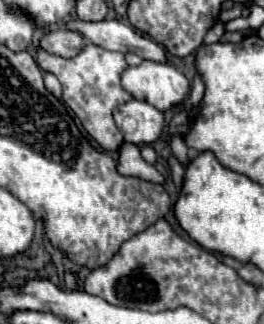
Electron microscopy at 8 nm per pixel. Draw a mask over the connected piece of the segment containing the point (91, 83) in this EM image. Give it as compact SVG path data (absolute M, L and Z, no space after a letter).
M87 42L75 58L61 58L39 50L37 64L41 66L41 70L51 72L59 78L63 86L63 100L81 120L83 128L99 142L99 146L107 152L117 150L123 144L123 134L113 122L113 110L119 104L131 100L131 96L121 88L121 72L127 68L125 56L121 52L111 52Z

